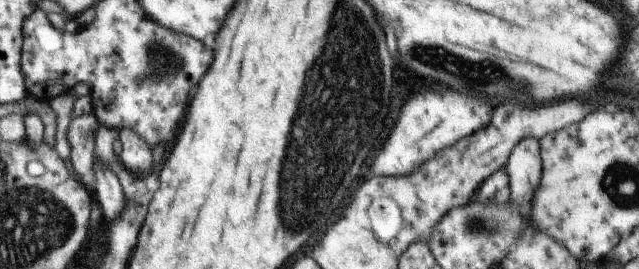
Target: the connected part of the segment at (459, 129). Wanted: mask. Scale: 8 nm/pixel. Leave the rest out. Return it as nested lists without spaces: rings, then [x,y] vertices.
[[[447,90],[443,94],[437,92],[415,94],[407,98],[407,102],[401,106],[397,124],[391,136],[387,138],[385,146],[381,148],[379,156],[373,160],[371,172],[381,176],[409,174],[415,166],[419,166],[419,162],[425,162],[437,150],[451,146],[453,142],[457,142],[457,138],[469,136],[477,128],[483,128],[489,122],[489,116],[491,108],[485,102],[453,90]]]

